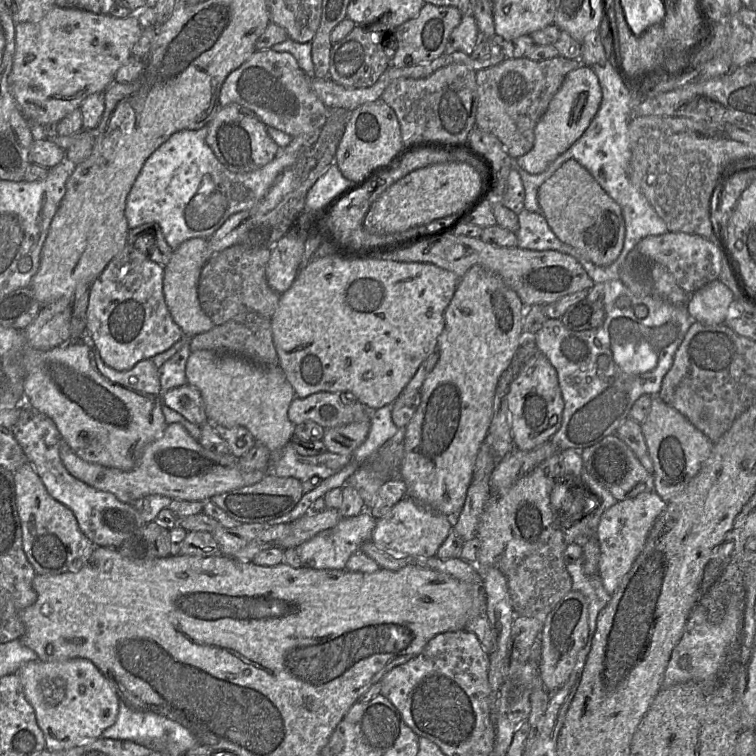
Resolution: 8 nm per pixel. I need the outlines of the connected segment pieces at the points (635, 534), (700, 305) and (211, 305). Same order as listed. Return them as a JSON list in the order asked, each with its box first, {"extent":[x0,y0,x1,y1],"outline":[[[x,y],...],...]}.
[{"extent":[596,491,666,595],"outline":[[[651,491],[642,492],[634,498],[617,501],[602,513],[596,529],[600,550],[599,575],[609,595],[613,594],[621,579],[630,570],[645,545],[654,521],[666,509],[666,506],[666,501],[655,491]]]},{"extent":[686,280,734,324],"outline":[[[715,280],[690,294],[686,308],[695,322],[725,324],[729,306],[734,299],[732,291],[721,281]]]},{"extent":[198,245,281,325],"outline":[[[233,245],[212,256],[204,265],[199,283],[198,297],[204,312],[215,325],[222,325],[248,312],[257,312],[272,319],[281,294],[273,290],[266,278],[271,249],[250,249]]]}]

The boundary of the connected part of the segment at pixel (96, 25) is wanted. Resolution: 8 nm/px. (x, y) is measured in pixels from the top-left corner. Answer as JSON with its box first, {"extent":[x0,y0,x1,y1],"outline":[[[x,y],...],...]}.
{"extent":[9,5,142,129],"outline":[[[56,5],[37,21],[16,24],[15,53],[9,85],[22,115],[30,123],[53,129],[68,114],[80,109],[88,96],[104,93],[115,82],[119,68],[132,56],[132,48],[139,40],[142,30],[136,14],[117,18],[110,14],[96,14]]]}

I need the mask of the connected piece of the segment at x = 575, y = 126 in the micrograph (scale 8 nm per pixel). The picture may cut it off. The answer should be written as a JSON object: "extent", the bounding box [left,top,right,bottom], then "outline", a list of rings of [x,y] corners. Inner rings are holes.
{"extent":[516,65,601,174],"outline":[[[582,65],[570,71],[535,126],[533,147],[516,158],[516,164],[530,174],[543,172],[585,132],[599,109],[601,99],[601,87],[591,67]]]}

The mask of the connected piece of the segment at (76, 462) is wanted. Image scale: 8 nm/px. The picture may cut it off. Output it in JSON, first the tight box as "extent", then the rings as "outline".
{"extent":[60,423,270,504],"outline":[[[179,423],[168,424],[163,434],[142,450],[136,465],[129,471],[85,461],[63,439],[60,457],[71,475],[97,490],[114,494],[128,504],[149,495],[162,495],[172,500],[208,501],[215,495],[256,484],[270,473],[270,470],[244,472],[237,463],[238,458],[206,450]]]}

